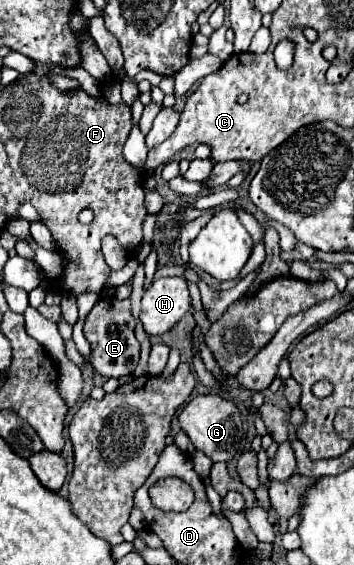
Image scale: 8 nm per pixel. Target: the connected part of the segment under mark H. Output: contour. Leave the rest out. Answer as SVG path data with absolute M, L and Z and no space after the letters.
M181 276L159 278L143 294L139 320L147 334L161 336L169 332L189 308L191 298L187 290L187 280Z

